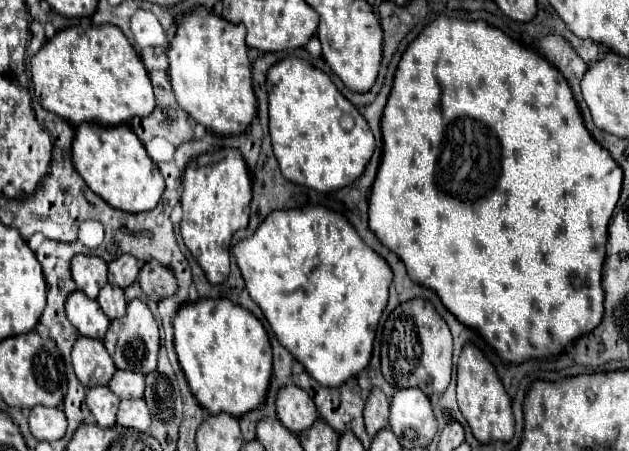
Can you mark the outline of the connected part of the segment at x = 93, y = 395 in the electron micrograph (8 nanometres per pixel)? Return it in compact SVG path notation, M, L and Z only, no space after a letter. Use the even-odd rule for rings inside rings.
M109 387L87 389L87 405L89 405L91 413L95 415L99 427L113 427L117 423L115 415L117 415L119 399L113 395L113 391Z

